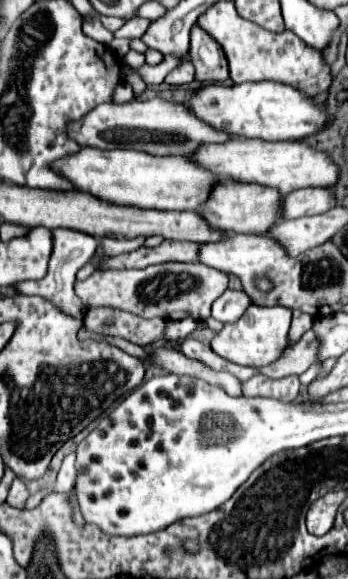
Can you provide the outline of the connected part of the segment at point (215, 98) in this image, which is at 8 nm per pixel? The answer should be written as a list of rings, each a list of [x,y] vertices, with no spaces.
[[[252,82],[230,88],[220,84],[208,84],[192,94],[188,108],[198,118],[204,118],[204,122],[208,122],[208,126],[212,126],[214,130],[224,130],[232,136],[260,138],[270,142],[300,140],[318,132],[326,122],[330,122],[330,116],[320,106],[316,106],[312,98],[278,82]]]

